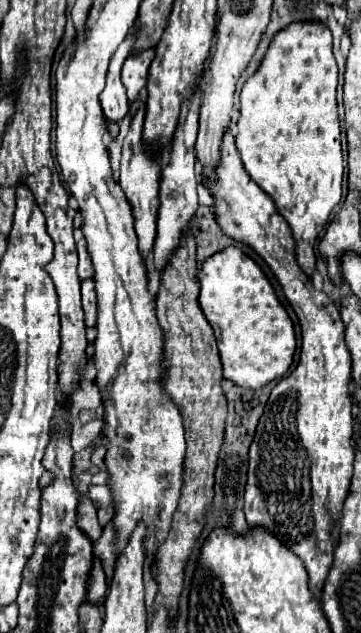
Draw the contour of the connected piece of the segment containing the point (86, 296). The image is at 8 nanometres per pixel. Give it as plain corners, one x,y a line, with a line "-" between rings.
92,278
82,282
82,310
84,310
84,324
92,328
96,324
96,290

